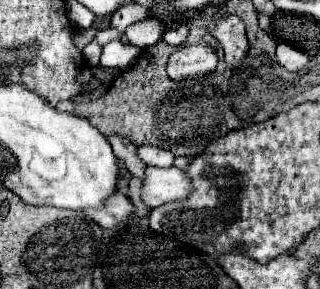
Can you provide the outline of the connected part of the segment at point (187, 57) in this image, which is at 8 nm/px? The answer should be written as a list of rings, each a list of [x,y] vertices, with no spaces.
[[[180,45],[170,55],[166,71],[170,79],[180,81],[190,75],[210,73],[218,65],[218,55],[212,45]]]

